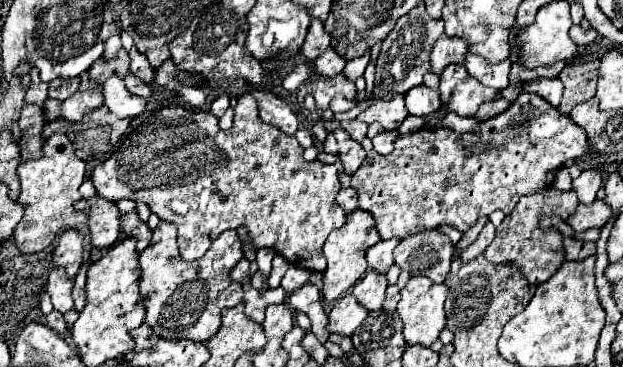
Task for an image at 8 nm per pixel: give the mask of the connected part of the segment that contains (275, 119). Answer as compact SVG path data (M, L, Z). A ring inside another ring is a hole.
M253 87L249 91L257 99L259 113L261 113L261 119L265 123L275 125L275 127L279 127L281 131L285 131L289 135L295 135L295 131L297 131L297 117L295 117L295 113L291 111L291 107L287 103L283 103L279 97L269 93L267 89L255 89Z

